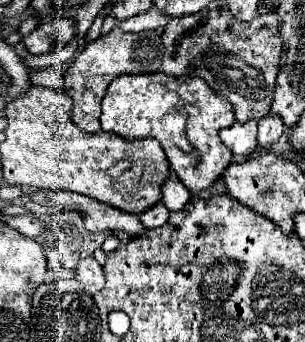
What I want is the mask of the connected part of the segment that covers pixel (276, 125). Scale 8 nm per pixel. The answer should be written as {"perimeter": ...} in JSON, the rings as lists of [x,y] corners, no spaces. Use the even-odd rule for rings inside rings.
{"perimeter":[[[271,114],[265,116],[261,122],[259,122],[259,136],[257,136],[257,148],[253,152],[259,152],[259,150],[269,150],[273,144],[277,144],[277,140],[281,138],[281,134],[285,132],[285,124],[281,122],[281,118],[273,118]]]}

